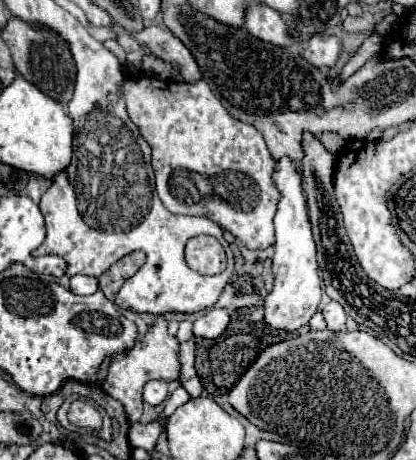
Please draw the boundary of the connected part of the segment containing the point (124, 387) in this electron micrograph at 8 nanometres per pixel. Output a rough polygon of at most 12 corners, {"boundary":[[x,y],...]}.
{"boundary":[[164,315],[110,363],[102,389],[142,417],[142,389],[180,377],[180,343]]}

